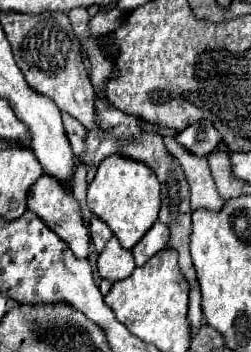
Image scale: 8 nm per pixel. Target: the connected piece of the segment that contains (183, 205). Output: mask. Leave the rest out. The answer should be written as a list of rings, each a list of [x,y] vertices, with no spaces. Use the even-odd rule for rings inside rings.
[[[96,96],[96,114],[98,114],[98,124],[96,128],[90,128],[86,132],[86,156],[82,156],[82,162],[86,166],[98,166],[102,162],[102,158],[106,156],[124,156],[124,158],[132,158],[136,162],[142,162],[146,166],[150,166],[154,170],[154,174],[158,176],[158,180],[162,182],[162,208],[160,208],[160,222],[170,226],[170,244],[168,248],[178,250],[180,254],[180,268],[184,272],[184,276],[188,278],[190,286],[196,284],[196,270],[192,268],[192,260],[190,260],[190,250],[188,250],[188,242],[190,242],[190,188],[186,182],[186,176],[178,164],[178,160],[174,160],[174,156],[170,156],[168,148],[164,146],[164,136],[160,136],[158,132],[148,132],[140,128],[140,118],[138,116],[130,116],[124,114],[122,110],[116,110],[110,100]]]

